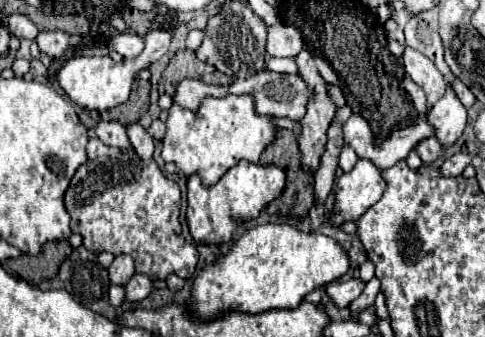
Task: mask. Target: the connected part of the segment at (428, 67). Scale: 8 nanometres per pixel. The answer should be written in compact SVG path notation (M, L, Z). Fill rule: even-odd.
M406 47L404 55L404 69L406 73L414 79L416 85L420 85L426 93L426 103L428 103L428 109L432 109L432 105L444 95L446 91L446 81L442 77L442 73L434 67L434 63L424 57L422 53L418 53L416 49L410 49Z

